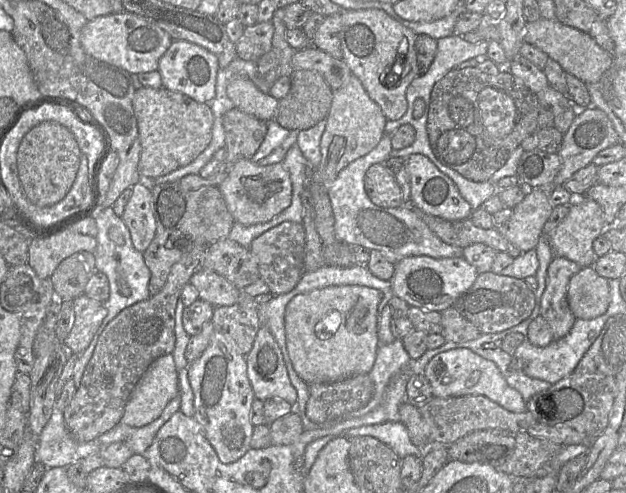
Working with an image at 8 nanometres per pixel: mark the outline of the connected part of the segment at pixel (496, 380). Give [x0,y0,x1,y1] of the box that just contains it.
[423,348,527,413]

